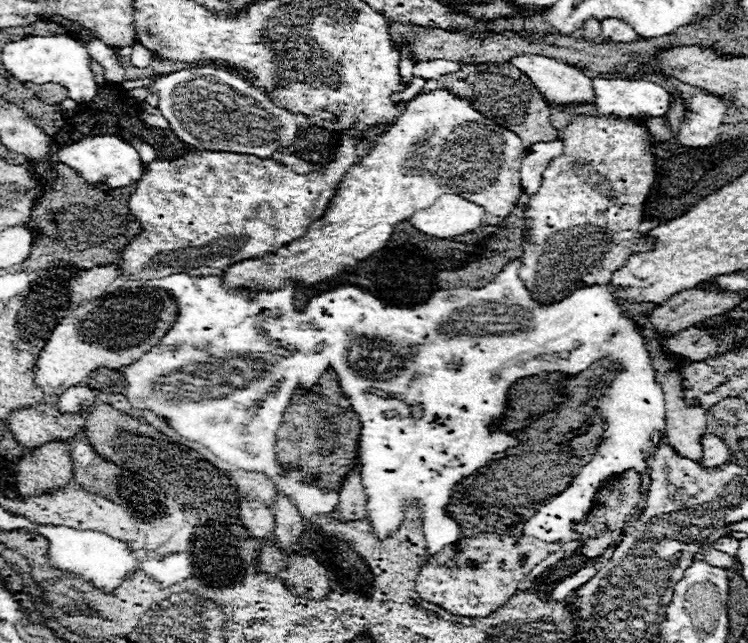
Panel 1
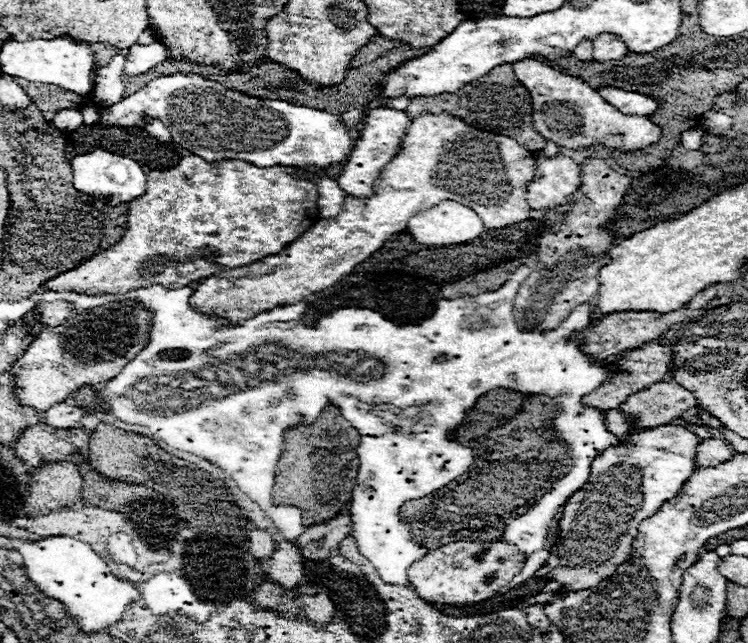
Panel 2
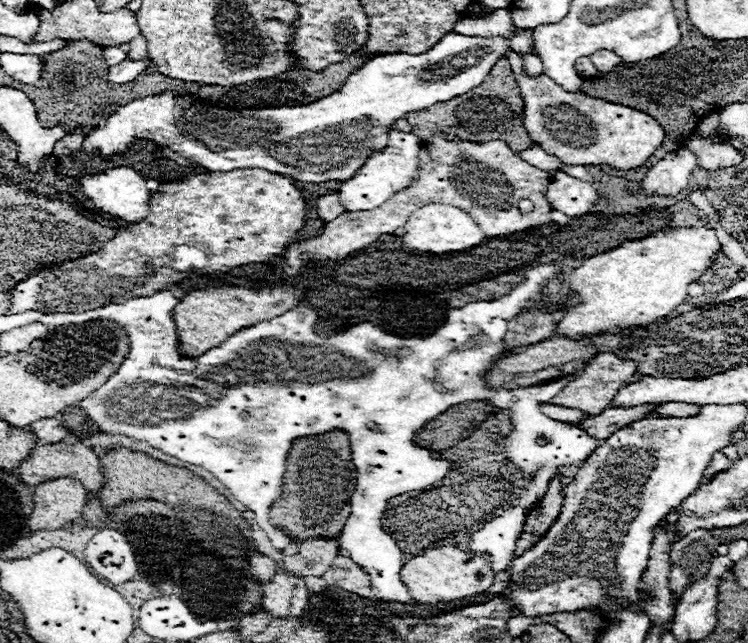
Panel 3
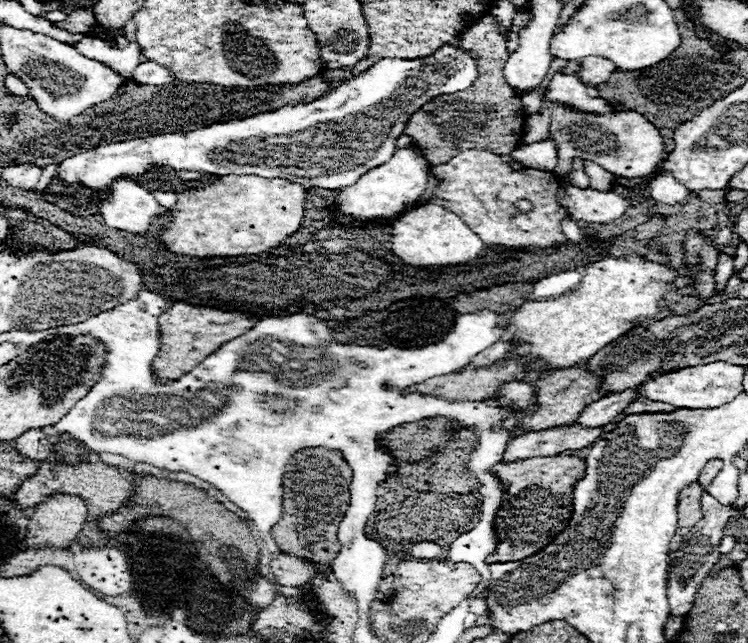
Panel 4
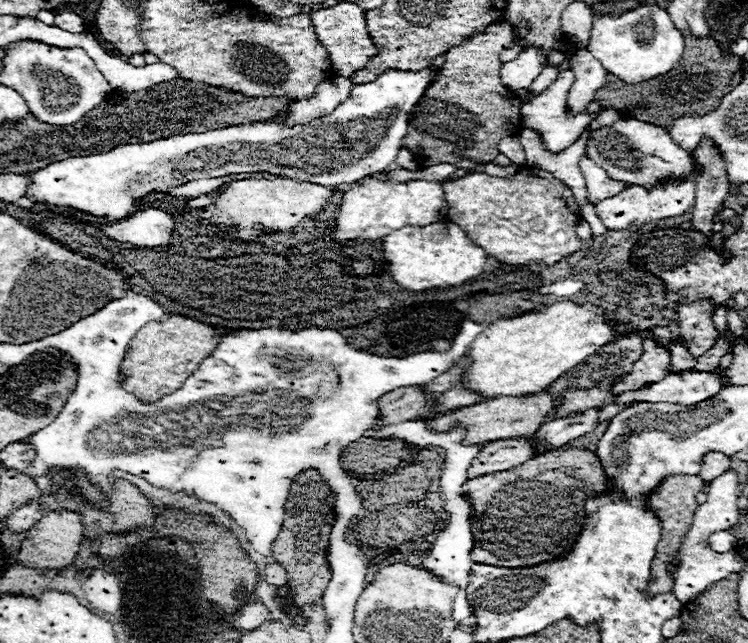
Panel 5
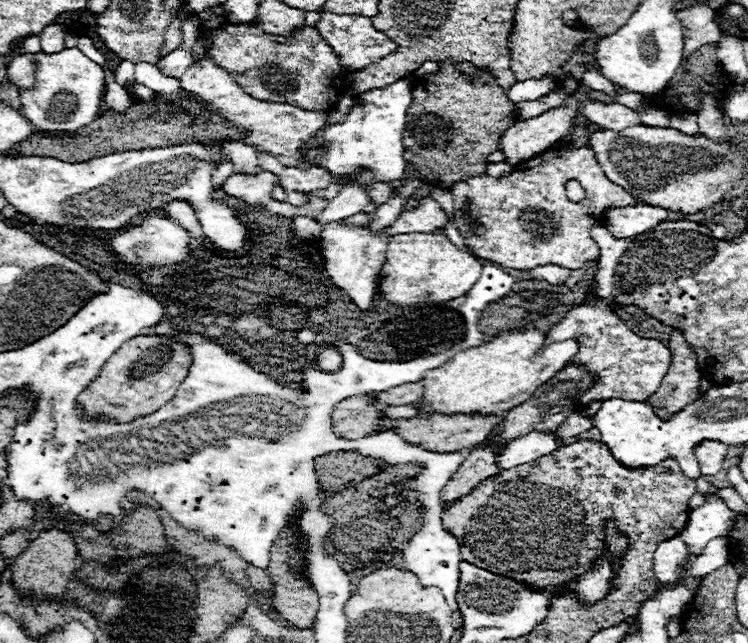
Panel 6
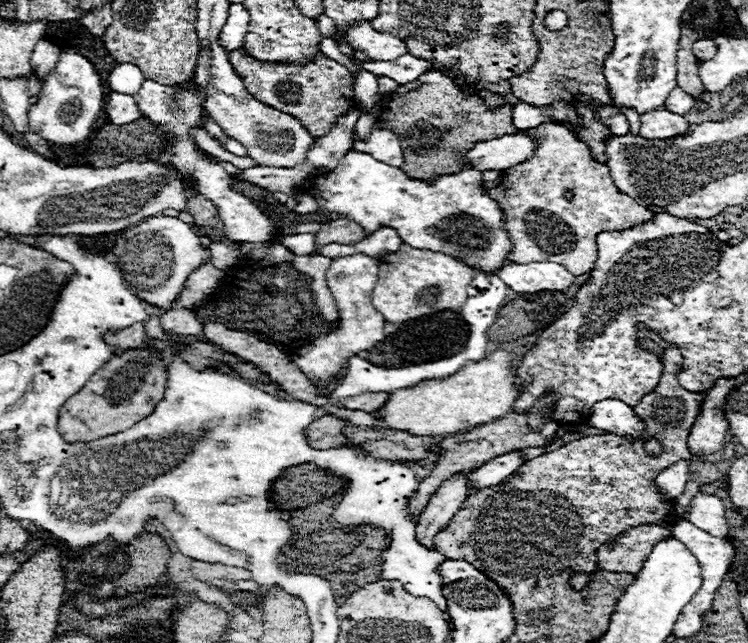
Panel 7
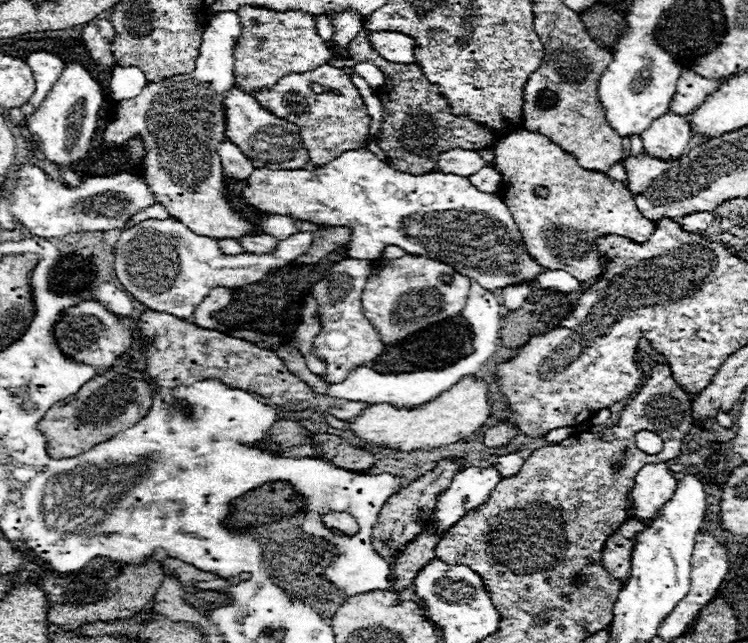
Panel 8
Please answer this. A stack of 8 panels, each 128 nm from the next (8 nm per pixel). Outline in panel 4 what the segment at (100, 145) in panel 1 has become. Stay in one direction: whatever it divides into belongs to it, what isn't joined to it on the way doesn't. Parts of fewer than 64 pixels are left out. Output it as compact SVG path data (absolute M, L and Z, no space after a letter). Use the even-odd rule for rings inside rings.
M450 44L442 46L440 50L436 50L436 54L428 58L418 58L418 60L384 58L376 62L372 68L368 68L364 74L354 76L346 84L340 84L324 98L318 98L314 102L284 106L274 112L264 112L264 114L230 120L230 122L218 122L190 132L156 134L150 138L134 138L124 142L102 144L94 150L64 160L64 164L56 168L54 178L60 178L64 184L80 184L82 188L90 190L94 196L102 194L98 198L98 210L104 218L104 224L108 228L122 230L128 234L138 234L138 236L144 236L150 230L154 218L160 214L160 204L154 200L152 192L144 190L134 180L138 180L140 176L144 176L148 170L156 166L170 166L172 170L188 170L188 172L202 172L214 176L256 174L262 178L286 178L304 188L316 186L326 190L342 190L344 186L350 186L360 176L364 176L368 170L380 166L382 162L388 162L394 156L396 138L404 132L406 122L420 106L430 102L434 96L452 94L472 86L476 76L478 76L476 62L466 52Z

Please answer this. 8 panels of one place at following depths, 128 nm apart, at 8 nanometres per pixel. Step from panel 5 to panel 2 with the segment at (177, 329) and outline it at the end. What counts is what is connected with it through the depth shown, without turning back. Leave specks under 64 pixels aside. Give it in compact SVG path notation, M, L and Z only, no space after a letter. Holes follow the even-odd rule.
M444 114L420 116L410 124L402 152L384 166L382 180L378 180L376 184L378 194L374 198L356 200L356 198L346 196L344 206L336 218L318 220L304 234L300 234L300 238L290 242L280 254L266 256L264 260L258 260L242 268L216 272L214 276L198 284L198 288L190 296L190 308L208 318L226 318L232 324L242 324L254 318L256 314L268 312L276 306L302 302L306 296L316 294L324 288L330 288L338 280L342 280L346 274L350 274L350 270L356 264L364 262L372 252L380 250L390 234L406 230L408 218L412 218L412 214L432 208L440 204L442 200L454 200L458 204L464 204L476 210L486 230L506 228L506 226L524 222L530 218L530 212L532 212L526 202L526 184L536 178L534 166L536 166L536 156L524 150L514 138L476 130L474 126L468 126L460 122L458 118L450 118Z

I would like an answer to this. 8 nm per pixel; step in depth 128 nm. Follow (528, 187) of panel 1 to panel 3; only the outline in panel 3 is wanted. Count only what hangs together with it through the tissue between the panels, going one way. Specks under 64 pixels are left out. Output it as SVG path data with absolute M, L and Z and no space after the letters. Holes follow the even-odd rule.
M554 172L552 182L548 186L548 202L554 210L578 218L584 214L590 214L596 202L600 200L600 192L578 178L572 178L564 172Z

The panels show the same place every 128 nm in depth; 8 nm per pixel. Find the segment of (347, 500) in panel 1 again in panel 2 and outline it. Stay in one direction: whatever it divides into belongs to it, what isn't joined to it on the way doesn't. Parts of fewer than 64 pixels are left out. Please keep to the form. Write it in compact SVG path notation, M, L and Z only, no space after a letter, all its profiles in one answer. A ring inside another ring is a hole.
M344 510L332 522L312 526L302 536L296 538L296 546L304 560L312 562L324 562L332 556L332 552L338 550L340 542L350 534L350 512Z

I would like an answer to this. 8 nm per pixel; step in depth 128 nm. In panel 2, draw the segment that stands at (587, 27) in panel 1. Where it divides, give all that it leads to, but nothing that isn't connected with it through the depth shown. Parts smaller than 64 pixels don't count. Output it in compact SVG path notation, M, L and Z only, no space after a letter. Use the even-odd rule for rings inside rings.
M580 42L580 46L574 50L574 56L580 62L592 62L592 42Z

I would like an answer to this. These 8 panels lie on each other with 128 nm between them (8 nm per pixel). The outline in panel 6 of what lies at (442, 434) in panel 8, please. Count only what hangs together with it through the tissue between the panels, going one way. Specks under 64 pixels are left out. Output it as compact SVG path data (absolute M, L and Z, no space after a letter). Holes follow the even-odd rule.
M512 330L500 332L478 348L458 352L448 364L430 370L422 376L420 384L424 386L424 396L418 400L420 412L418 418L428 418L432 414L500 414L516 408L518 404L532 398L534 390L548 382L556 372L560 372L568 360L578 352L578 342L554 342L542 348L546 334L540 330Z

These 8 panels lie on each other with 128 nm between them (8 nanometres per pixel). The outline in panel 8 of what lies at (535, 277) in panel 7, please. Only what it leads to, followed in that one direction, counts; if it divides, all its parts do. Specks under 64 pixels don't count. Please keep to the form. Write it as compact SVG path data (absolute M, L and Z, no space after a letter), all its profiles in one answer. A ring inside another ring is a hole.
M548 270L536 278L536 288L550 288L556 292L578 292L580 290L580 280L576 280L572 274L564 270ZM520 284L520 286L506 286L502 290L502 302L504 302L504 306L510 312L512 310L518 310L524 304L524 298L528 298L530 292L532 292L532 288L530 286L524 286L524 284Z

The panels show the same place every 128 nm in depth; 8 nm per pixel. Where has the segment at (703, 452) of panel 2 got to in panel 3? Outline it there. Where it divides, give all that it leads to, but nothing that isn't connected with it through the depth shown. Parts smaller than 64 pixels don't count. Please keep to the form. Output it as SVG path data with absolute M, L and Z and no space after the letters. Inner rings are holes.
M716 452L714 456L712 456L712 460L708 462L708 466L706 466L706 470L704 470L704 480L710 480L714 474L718 474L720 470L728 470L728 468L732 468L732 460L728 460L722 452Z

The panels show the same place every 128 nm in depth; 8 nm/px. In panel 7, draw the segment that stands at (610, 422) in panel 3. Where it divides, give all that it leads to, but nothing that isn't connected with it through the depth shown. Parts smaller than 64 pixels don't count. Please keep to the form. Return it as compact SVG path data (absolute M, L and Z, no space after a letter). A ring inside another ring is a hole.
M456 476L444 486L440 486L440 490L430 498L416 526L416 540L422 546L430 548L434 536L444 530L454 518L454 514L460 510L462 502L466 500L466 482L468 476Z

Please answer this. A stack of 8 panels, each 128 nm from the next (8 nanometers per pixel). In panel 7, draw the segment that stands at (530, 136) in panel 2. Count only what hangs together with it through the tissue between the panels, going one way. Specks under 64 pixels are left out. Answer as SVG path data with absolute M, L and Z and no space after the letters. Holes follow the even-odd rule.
M426 70L414 82L400 84L394 92L394 104L384 110L384 126L400 138L404 152L402 170L408 176L430 180L440 174L452 174L464 170L460 158L464 150L470 150L476 142L496 140L504 134L516 134L512 126L512 108L500 108L490 112L482 98L464 98L456 84L438 70Z

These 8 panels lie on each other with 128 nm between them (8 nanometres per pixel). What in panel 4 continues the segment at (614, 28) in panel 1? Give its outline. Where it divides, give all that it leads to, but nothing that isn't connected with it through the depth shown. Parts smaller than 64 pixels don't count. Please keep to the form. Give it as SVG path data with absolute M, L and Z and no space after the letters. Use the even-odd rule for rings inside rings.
M586 56L586 58L580 58L578 62L580 62L578 78L584 86L600 86L606 82L606 76L610 76L616 70L612 62L600 56Z

